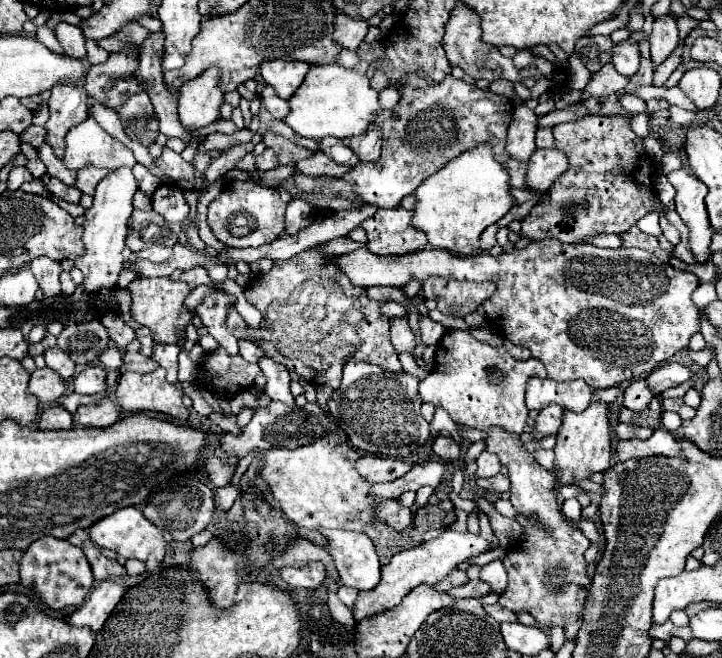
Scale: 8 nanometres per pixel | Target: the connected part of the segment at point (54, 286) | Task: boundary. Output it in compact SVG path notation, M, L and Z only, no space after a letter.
M39 256L37 260L33 260L29 264L29 268L35 274L35 278L39 282L39 288L43 290L45 298L53 298L53 296L59 296L61 294L61 288L59 288L61 264L59 262L49 260L47 256Z

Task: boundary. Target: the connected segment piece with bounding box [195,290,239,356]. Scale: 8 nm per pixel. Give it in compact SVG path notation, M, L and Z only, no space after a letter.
M221 290L209 292L195 308L195 312L201 316L203 324L209 328L209 334L231 354L237 356L239 352L239 340L225 328L225 318L229 314L229 308L237 304L237 298L233 294L225 294Z

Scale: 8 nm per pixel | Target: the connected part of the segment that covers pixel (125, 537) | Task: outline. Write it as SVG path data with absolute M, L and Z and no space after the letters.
M135 506L121 508L121 510L113 512L111 516L101 518L97 524L87 528L87 532L89 532L89 538L93 540L95 546L113 550L123 558L137 558L137 560L143 560L143 562L161 562L165 558L167 542L163 540L163 532L155 524L151 524L143 516L143 512Z

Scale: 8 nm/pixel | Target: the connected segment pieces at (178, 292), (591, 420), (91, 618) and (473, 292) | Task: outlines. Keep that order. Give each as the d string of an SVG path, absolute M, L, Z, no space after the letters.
M135 278L127 286L131 294L131 316L137 324L147 326L151 330L151 338L157 344L175 344L177 330L185 330L191 324L191 312L183 308L183 300L189 294L189 286L185 282L175 282L171 278Z
M595 402L585 412L573 414L565 412L563 426L557 436L555 450L555 472L557 472L557 484L567 486L575 484L579 480L589 480L597 472L605 472L611 456L611 434L609 434L609 418L607 418L607 404Z
M113 580L109 582L101 582L91 594L89 600L85 600L71 616L69 616L69 624L71 626L85 626L93 632L97 632L105 620L109 618L109 614L113 612L113 608L117 606L117 602L123 596L123 586L115 584Z
M429 278L423 284L423 296L437 302L437 310L447 316L465 318L475 312L495 292L493 282L465 282Z

